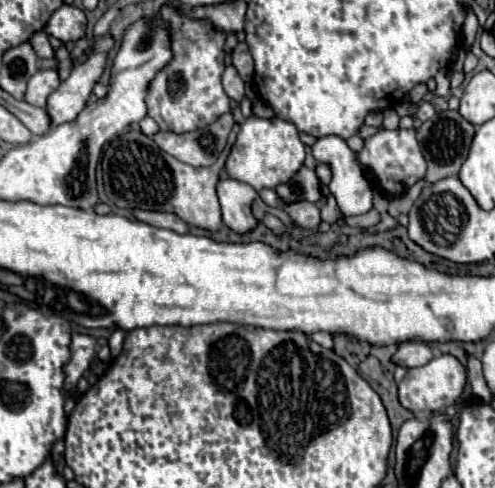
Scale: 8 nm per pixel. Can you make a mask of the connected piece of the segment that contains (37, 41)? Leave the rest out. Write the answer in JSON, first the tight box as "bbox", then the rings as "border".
{"bbox":[30,30,54,58],"border":[[[40,30],[38,34],[34,34],[34,36],[30,38],[30,44],[34,46],[38,58],[52,58],[52,56],[54,56],[54,50],[52,50],[52,46],[50,46],[50,42],[48,42],[48,34],[46,34],[44,30]]]}

